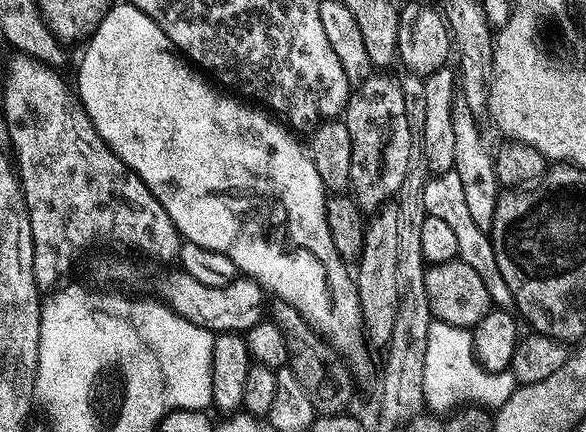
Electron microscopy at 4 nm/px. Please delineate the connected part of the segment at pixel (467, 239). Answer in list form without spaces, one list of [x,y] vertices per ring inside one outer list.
[[[453,168],[435,172],[426,182],[424,207],[427,217],[444,219],[444,223],[448,223],[448,227],[452,227],[452,232],[456,234],[457,260],[468,263],[472,267],[472,271],[476,271],[476,275],[480,275],[480,279],[484,279],[490,292],[491,302],[498,307],[509,306],[511,300],[508,283],[504,283],[504,279],[500,275],[500,267],[494,258],[494,243],[490,240],[489,234],[480,227],[476,227],[476,223],[473,222],[472,214],[468,212],[468,206],[464,200],[464,187],[460,183],[460,175],[456,175]]]

